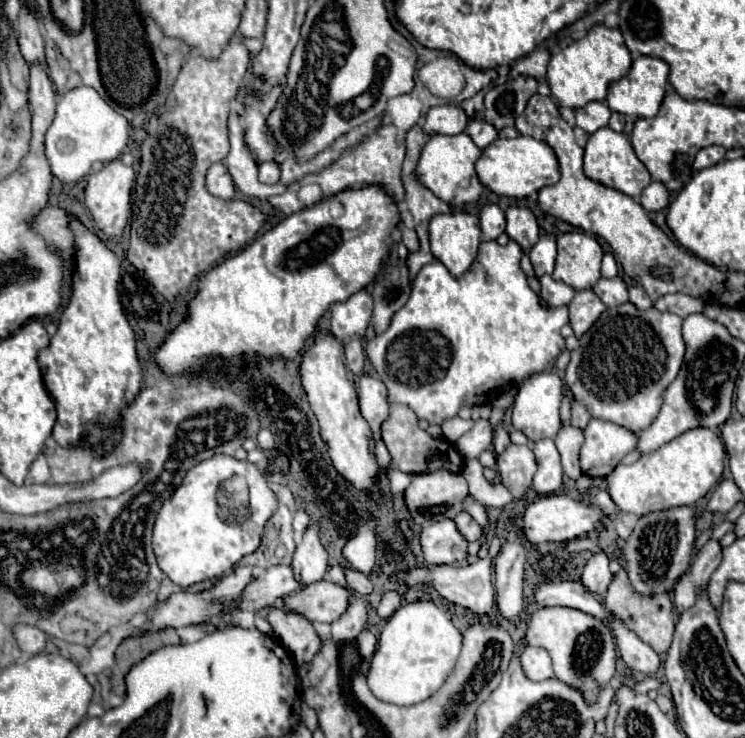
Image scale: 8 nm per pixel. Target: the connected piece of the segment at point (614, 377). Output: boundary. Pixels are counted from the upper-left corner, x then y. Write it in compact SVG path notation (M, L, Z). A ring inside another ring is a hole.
M624 303L606 309L580 337L580 347L572 351L566 367L564 383L594 419L640 433L656 419L664 391L682 367L684 351L682 319L678 315L662 313L656 307L640 311L632 303Z

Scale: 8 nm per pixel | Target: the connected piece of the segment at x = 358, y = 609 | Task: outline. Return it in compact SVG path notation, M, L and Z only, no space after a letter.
M354 595L354 599L350 601L350 607L346 609L346 613L332 623L332 639L336 643L352 641L364 629L364 623L366 623L366 607Z

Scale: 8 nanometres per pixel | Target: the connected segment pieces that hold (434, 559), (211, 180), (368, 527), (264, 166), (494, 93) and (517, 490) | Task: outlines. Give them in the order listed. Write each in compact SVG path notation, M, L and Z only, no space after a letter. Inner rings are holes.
M452 519L424 527L420 533L420 545L428 565L458 565L468 557L468 541Z
M214 163L206 175L206 187L214 197L220 199L234 199L236 187L234 187L234 179L230 179L230 173L226 171L226 167L222 163Z
M374 521L366 523L358 535L354 535L346 547L344 547L344 557L348 561L350 567L362 571L362 573L370 573L374 563L376 563L376 537L374 537Z
M274 161L258 163L258 179L262 183L278 183L278 175L280 175L278 163L274 163Z
M518 77L504 85L498 85L486 93L484 117L496 129L512 127L522 115L528 99L536 93L538 83L532 77Z
M510 443L504 453L496 457L496 465L502 475L504 487L514 495L514 499L520 499L530 489L536 471L536 459L532 449L528 445Z

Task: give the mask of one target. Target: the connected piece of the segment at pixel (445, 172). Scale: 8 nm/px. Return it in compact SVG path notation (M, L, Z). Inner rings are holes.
M432 135L422 149L416 173L420 175L420 181L434 191L442 201L450 203L452 207L462 207L470 203L478 203L486 191L486 187L480 183L476 175L476 161L480 159L482 149L476 147L476 143L466 135Z

